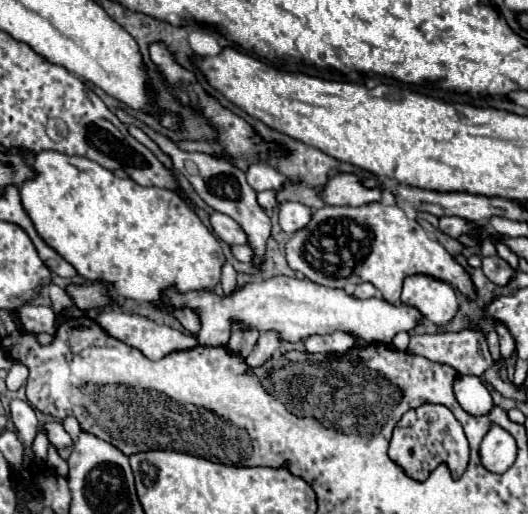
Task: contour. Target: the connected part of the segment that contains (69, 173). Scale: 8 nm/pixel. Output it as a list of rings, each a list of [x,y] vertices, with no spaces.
[[[53,150],[39,152],[31,166],[35,178],[19,186],[21,204],[39,238],[73,264],[85,280],[105,280],[119,296],[155,306],[161,306],[161,290],[167,286],[175,286],[179,292],[189,292],[201,288],[213,290],[219,284],[221,266],[225,264],[221,246],[177,192],[139,186],[131,178],[117,178],[97,162]]]

